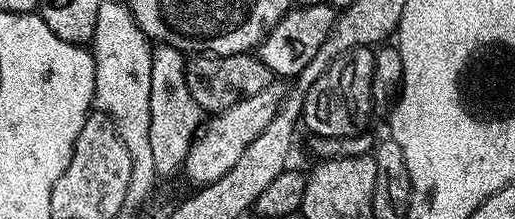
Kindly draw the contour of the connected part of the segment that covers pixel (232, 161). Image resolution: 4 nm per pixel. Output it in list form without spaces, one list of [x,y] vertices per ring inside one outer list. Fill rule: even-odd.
[[[268,89],[257,93],[248,99],[240,99],[237,105],[233,105],[228,111],[216,114],[206,120],[205,126],[195,136],[185,164],[185,174],[192,179],[196,185],[206,185],[217,182],[225,173],[237,165],[237,160],[257,137],[261,137],[265,125],[273,121],[273,117],[283,102],[284,92]]]

